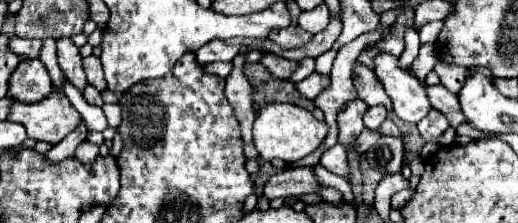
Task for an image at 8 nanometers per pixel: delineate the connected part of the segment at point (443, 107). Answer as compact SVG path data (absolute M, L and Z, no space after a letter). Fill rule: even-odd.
M426 85L426 93L432 101L432 107L438 109L442 115L446 115L446 119L450 121L450 125L454 129L458 125L466 123L466 117L458 105L458 97L454 93L450 93L444 85Z

